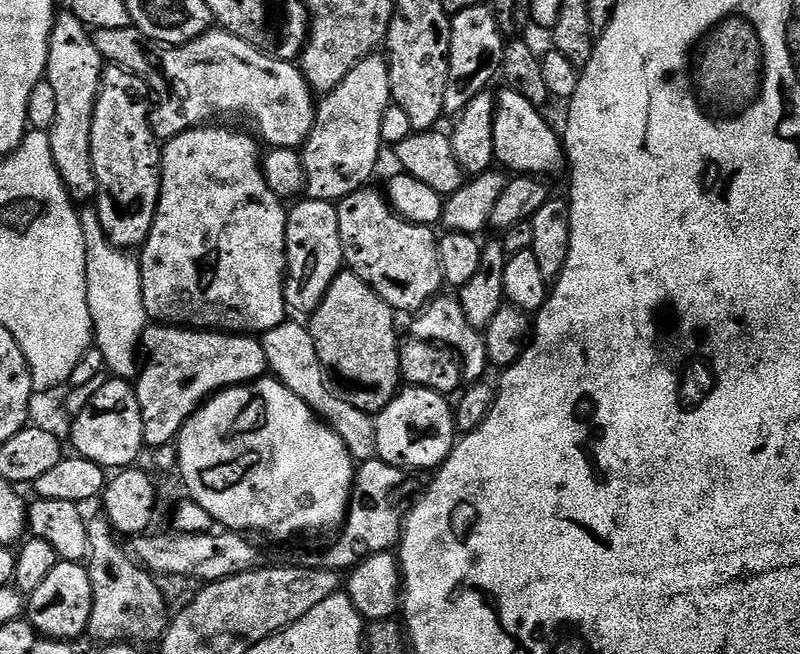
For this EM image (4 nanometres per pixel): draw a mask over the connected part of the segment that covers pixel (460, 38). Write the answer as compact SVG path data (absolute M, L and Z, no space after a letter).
M481 3L478 6L464 8L452 16L450 70L446 78L446 98L444 99L445 117L459 116L476 92L485 91L486 86L495 76L497 79L505 43L506 37L501 32L491 7Z

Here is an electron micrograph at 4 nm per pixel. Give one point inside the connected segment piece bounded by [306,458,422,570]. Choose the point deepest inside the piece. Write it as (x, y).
(382, 495)

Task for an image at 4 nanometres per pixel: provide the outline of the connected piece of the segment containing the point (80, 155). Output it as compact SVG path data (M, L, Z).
M61 11L52 23L48 47L46 78L50 86L54 86L58 114L54 114L54 122L47 129L47 134L50 138L50 151L54 154L54 166L58 166L58 174L76 202L92 202L96 199L96 175L90 154L90 126L94 122L94 106L105 67L104 55L98 50L90 29L78 22L72 11Z

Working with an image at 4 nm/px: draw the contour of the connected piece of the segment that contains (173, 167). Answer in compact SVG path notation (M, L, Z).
M201 126L198 128L191 128L185 132L177 134L173 140L167 141L163 145L160 154L160 201L158 202L158 210L154 218L154 226L150 230L148 240L142 245L138 252L138 259L141 270L142 280L142 298L145 299L145 310L147 310L149 317L153 321L159 322L161 325L183 326L187 329L201 329L201 330L215 330L223 333L237 333L237 334L263 334L270 330L274 330L286 320L286 315L289 311L288 303L284 300L284 273L288 271L288 263L286 262L286 222L288 221L288 208L285 201L281 197L274 194L274 190L270 190L270 186L264 177L264 169L262 167L262 144L255 135L249 134L247 136L244 132L235 132L232 128L212 128L216 126Z

